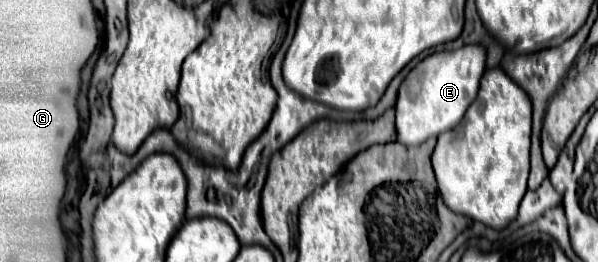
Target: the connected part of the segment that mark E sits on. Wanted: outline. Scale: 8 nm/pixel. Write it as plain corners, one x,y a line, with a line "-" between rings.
467,44
459,50
435,52
423,58
403,80
399,88
397,110
397,142
417,146
429,136
455,128
469,104
475,100
479,80
485,72
485,48
481,44

